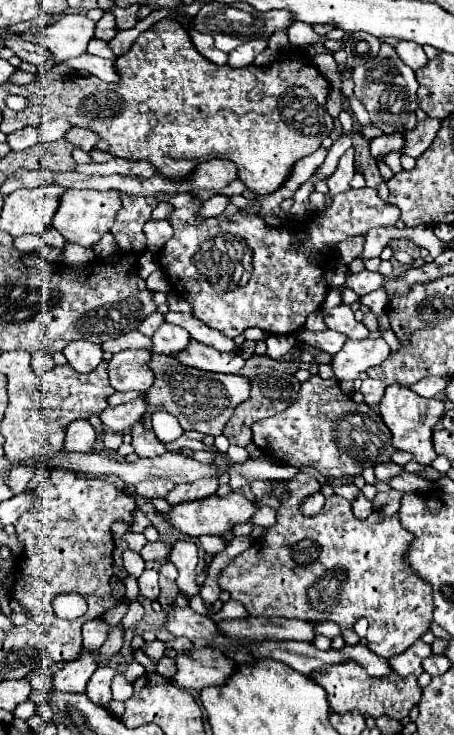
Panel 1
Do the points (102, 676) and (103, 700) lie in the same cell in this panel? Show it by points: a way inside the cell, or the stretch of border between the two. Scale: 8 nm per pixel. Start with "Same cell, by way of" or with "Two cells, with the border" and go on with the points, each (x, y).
Same cell, by way of (95, 680), (98, 687), (105, 696)

